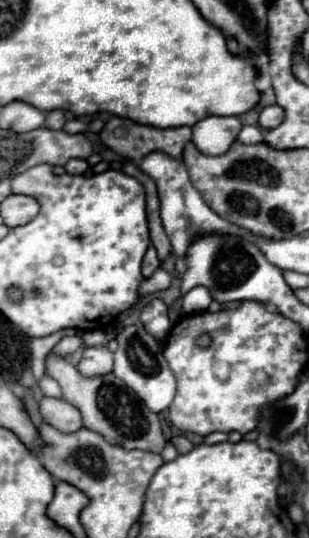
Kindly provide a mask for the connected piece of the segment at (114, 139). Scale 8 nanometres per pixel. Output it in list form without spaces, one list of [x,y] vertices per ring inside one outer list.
[[[110,117],[110,121],[100,133],[104,145],[136,163],[140,163],[152,151],[162,151],[170,157],[182,159],[184,145],[190,141],[190,137],[192,137],[190,127],[156,129],[126,121],[122,117]]]

